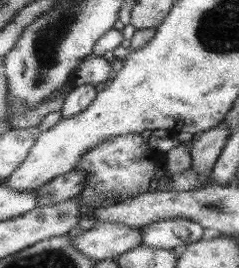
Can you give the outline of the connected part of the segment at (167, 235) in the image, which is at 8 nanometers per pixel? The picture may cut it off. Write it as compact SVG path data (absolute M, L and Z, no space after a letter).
M186 218L162 220L144 226L142 244L151 248L171 250L201 240L203 227Z

